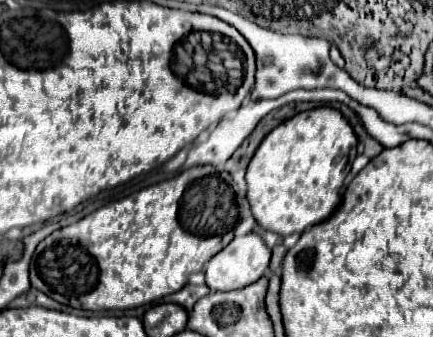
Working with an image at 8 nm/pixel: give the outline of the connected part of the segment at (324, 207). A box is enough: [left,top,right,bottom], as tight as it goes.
[246,108,358,236]

